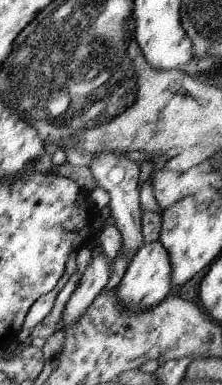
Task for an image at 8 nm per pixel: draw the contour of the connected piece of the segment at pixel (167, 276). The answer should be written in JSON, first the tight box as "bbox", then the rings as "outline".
{"bbox":[116,240,174,313],"outline":[[[159,240],[146,243],[135,253],[135,257],[129,262],[121,282],[116,287],[117,299],[121,301],[121,307],[127,307],[131,313],[149,311],[151,307],[157,307],[162,299],[169,293],[174,292],[171,285],[171,263],[169,253],[161,245]]]}

